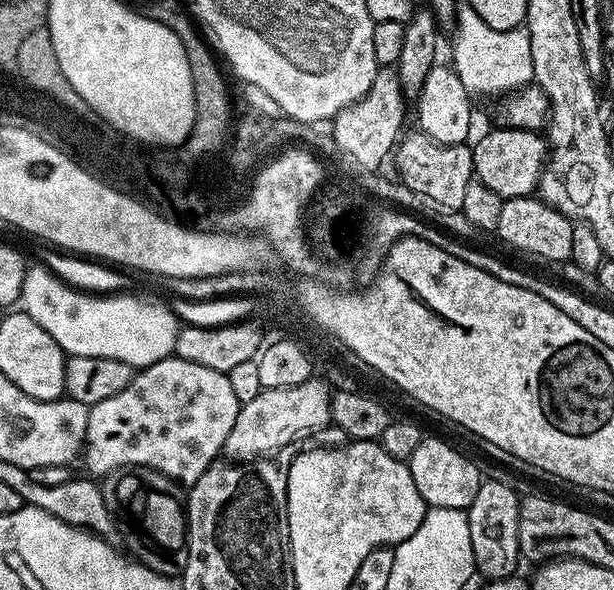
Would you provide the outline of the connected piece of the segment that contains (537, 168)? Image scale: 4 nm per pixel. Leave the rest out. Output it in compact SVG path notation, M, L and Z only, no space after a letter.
M504 125L498 128L498 131L487 132L477 144L472 144L475 179L493 190L502 201L532 196L538 190L541 173L547 162L546 140L537 131L524 131Z

